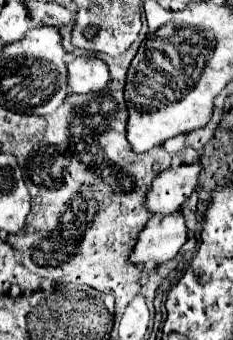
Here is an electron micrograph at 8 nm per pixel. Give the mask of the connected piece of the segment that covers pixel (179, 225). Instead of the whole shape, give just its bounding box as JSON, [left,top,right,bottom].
[130,211,186,265]

